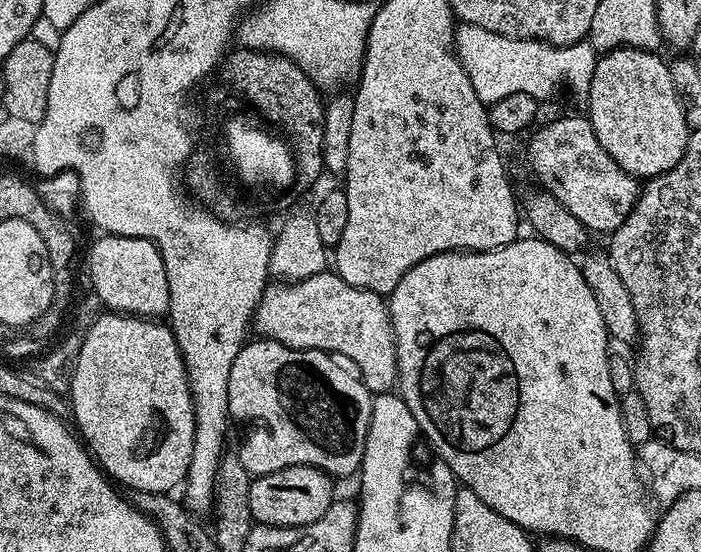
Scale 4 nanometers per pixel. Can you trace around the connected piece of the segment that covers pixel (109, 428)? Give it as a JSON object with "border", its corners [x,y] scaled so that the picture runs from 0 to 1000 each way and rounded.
{"border":[[[158,562],[150,563],[147,569],[150,572],[138,571],[127,585],[118,603],[114,634],[108,639],[108,656],[100,683],[101,759],[108,759],[110,770],[107,768],[107,774],[111,777],[118,803],[126,817],[131,821],[137,839],[167,879],[175,880],[178,886],[181,886],[180,882],[190,884],[194,895],[207,891],[244,893],[247,889],[244,884],[255,886],[261,879],[262,864],[268,861],[271,822],[277,822],[277,728],[271,714],[268,679],[265,678],[265,663],[257,639],[257,629],[248,612],[244,592],[227,578],[184,572]]]}

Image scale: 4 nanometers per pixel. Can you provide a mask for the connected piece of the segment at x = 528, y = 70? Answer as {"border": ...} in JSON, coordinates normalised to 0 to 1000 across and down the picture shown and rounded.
{"border":[[[660,40],[649,45],[648,85],[659,120],[672,136],[676,163],[693,192],[708,190],[742,168],[763,178],[782,174],[787,158],[805,143],[810,143],[819,172],[837,176],[853,107],[850,89],[837,71],[797,87],[789,80],[775,80],[772,72],[746,72],[705,62],[699,54],[688,54],[688,47]]]}

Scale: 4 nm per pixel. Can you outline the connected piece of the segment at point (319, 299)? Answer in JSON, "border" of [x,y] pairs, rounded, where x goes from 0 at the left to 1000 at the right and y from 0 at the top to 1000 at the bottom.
{"border":[[[464,489],[442,504],[421,511],[384,513],[365,558],[362,594],[364,600],[365,594],[371,600],[367,603],[372,611],[395,616],[409,630],[451,630],[456,638],[478,641],[481,647],[489,649],[506,668],[526,710],[532,714],[561,708],[562,697],[566,694],[565,607],[559,596],[559,578],[553,567],[549,538],[539,529],[499,518],[499,511],[481,500],[478,491]]]}

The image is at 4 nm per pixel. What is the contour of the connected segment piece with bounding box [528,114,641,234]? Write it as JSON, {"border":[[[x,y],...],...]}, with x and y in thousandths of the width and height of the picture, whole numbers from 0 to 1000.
{"border":[[[837,208],[805,210],[789,225],[782,225],[759,254],[753,268],[753,290],[759,308],[770,324],[769,339],[783,348],[825,402],[833,406],[840,422],[879,418],[899,388],[913,355],[914,335],[909,321],[887,308],[853,257],[847,228]]]}

